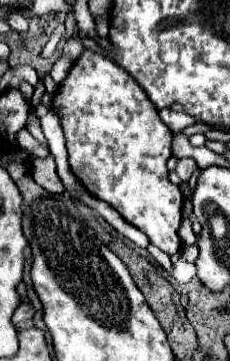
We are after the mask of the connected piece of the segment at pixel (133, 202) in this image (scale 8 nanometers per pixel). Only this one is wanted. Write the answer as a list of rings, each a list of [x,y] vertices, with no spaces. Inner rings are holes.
[[[84,49],[82,55],[74,61],[68,77],[58,87],[52,107],[62,121],[70,167],[78,181],[94,197],[112,205],[128,223],[146,233],[150,243],[156,245],[160,251],[168,255],[178,253],[182,247],[178,227],[182,221],[184,197],[178,185],[170,183],[166,169],[166,161],[172,155],[172,131],[162,123],[154,103],[150,103],[142,87],[138,87],[138,83],[130,79],[130,73],[126,73],[120,65],[106,59],[104,55]]]

